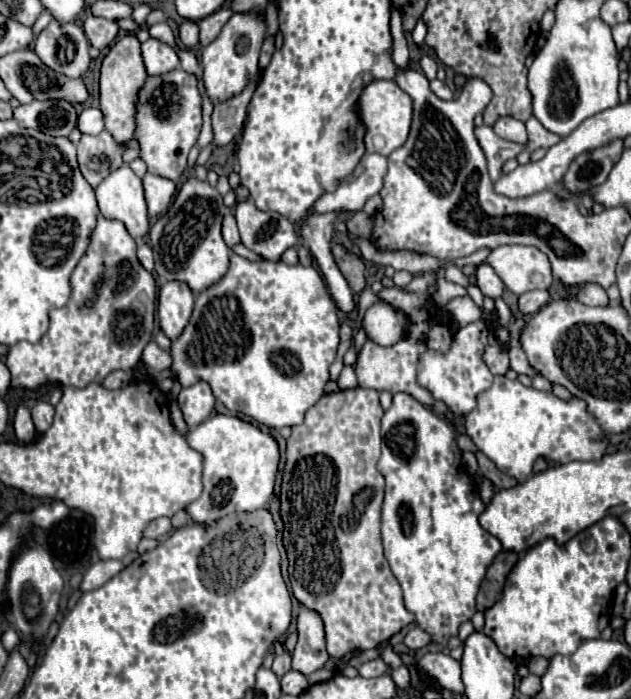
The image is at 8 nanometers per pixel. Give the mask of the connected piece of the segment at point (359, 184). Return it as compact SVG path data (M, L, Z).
M365 154L359 160L359 166L355 170L339 180L335 192L323 192L315 204L311 206L311 212L315 214L327 214L327 212L359 212L363 210L365 202L379 194L383 188L383 178L387 174L387 158L381 154Z

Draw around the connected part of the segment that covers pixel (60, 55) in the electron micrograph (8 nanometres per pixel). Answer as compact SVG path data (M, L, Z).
M55 20L37 36L35 54L45 66L69 78L79 78L91 64L89 40L81 26L59 26Z

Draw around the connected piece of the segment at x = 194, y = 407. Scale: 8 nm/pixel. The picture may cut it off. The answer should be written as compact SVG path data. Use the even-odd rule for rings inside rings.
M199 380L193 386L181 388L177 402L181 406L181 412L183 412L187 426L193 430L197 424L201 424L213 412L215 396L213 396L209 384Z

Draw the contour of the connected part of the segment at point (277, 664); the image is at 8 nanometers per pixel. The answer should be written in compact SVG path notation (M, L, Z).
M283 652L281 656L275 656L271 670L275 672L277 678L281 678L285 672L289 672L291 670L291 654L289 652Z

